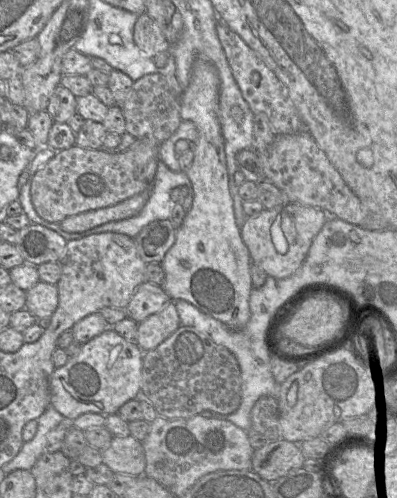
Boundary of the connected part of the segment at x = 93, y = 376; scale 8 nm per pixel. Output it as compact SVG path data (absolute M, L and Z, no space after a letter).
M108 327L102 334L83 344L78 355L70 357L64 366L54 370L50 382L50 405L68 421L88 412L104 416L117 414L126 402L139 397L143 354L137 342L127 341L112 327Z

